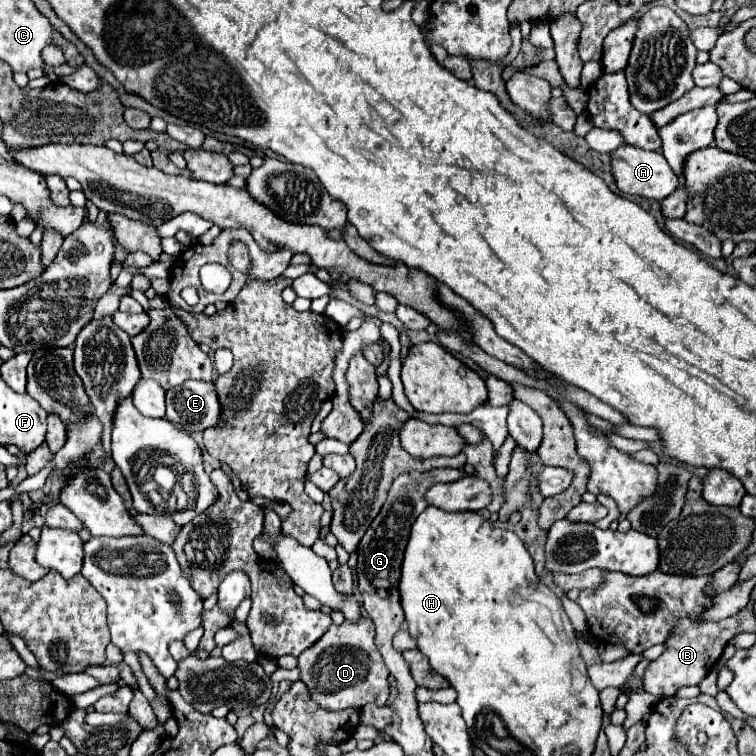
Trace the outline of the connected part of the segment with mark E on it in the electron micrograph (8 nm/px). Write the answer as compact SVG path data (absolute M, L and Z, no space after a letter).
M187 380L167 392L167 416L185 432L203 432L221 422L221 404L213 382Z

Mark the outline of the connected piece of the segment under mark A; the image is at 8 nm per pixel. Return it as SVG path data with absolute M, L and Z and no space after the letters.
M623 144L611 152L611 172L613 172L617 188L631 196L645 196L645 198L661 202L663 198L667 198L679 188L679 178L669 168L669 164L665 164L665 158L661 156L661 152L643 150L629 144Z

